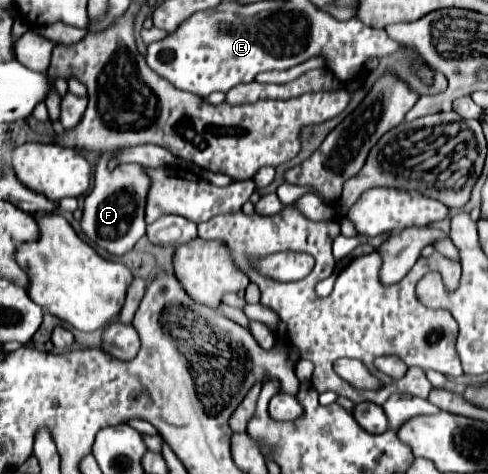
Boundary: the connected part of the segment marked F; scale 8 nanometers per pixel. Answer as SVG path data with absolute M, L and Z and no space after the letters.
M102 153L94 185L84 199L84 213L80 221L82 233L90 239L90 243L106 249L110 255L126 255L136 241L140 239L140 221L144 221L144 205L146 205L146 191L150 187L150 179L146 179L140 165L128 163L120 165L114 171L108 171L110 153Z

